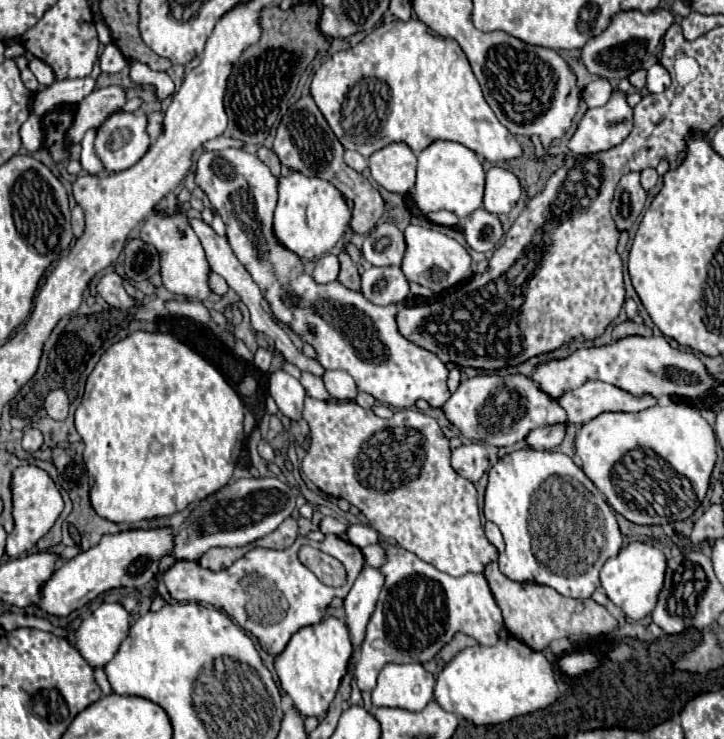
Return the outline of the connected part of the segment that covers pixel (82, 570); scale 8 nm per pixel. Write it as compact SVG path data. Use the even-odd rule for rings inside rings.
M171 529L149 531L121 531L105 535L99 545L81 551L77 557L63 561L53 575L41 585L39 607L47 615L67 617L71 611L81 609L97 595L115 587L141 587L157 575L157 563L163 555L171 555L173 533Z

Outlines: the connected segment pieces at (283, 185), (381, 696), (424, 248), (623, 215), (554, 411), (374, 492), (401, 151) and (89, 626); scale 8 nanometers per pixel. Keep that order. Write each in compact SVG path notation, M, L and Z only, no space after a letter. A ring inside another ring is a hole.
M299 171L287 177L279 177L279 201L273 217L273 235L279 245L293 251L303 261L319 259L329 253L341 239L349 221L349 207L345 205L343 195L331 183L315 177L305 177Z
M385 665L371 693L375 707L399 707L407 711L423 711L433 701L435 677L421 665Z
M409 225L405 229L405 243L407 243L407 251L405 251L401 269L407 277L407 281L419 283L423 287L429 287L435 293L441 293L465 279L469 265L471 265L471 257L455 239L451 239L439 231L421 227L421 225Z
M627 173L617 185L615 199L611 203L611 217L619 231L629 231L645 207L647 193L639 185L639 173Z
M483 373L467 383L461 383L459 389L449 397L443 405L447 419L467 437L473 441L483 441L495 447L515 445L525 439L531 429L561 425L565 423L565 411L543 393L531 379L523 375L495 375Z
M307 397L303 419L311 427L311 443L301 463L305 477L323 493L355 505L385 539L393 539L425 563L455 577L469 571L483 573L487 563L499 559L499 551L481 527L477 489L469 479L453 471L449 463L449 441L433 417L417 409L403 409L391 419L381 419L371 409L363 409L353 401L319 401Z
M391 143L369 157L371 177L391 193L409 195L415 187L417 157L405 143Z
M101 603L75 631L79 653L93 667L109 663L129 631L129 613L121 603Z

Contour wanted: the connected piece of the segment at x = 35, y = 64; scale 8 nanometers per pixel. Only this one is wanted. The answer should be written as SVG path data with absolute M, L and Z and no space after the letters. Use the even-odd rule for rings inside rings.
M31 59L31 61L29 61L29 69L33 71L33 75L37 77L37 81L39 81L41 85L49 87L49 85L55 83L55 73L53 73L53 69L51 69L47 63L43 63L41 59Z

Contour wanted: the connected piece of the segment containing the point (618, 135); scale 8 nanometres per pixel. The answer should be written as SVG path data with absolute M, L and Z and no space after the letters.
M613 91L611 99L603 107L589 109L575 135L569 141L569 149L579 155L591 155L617 147L627 139L633 129L633 109L625 101L625 93Z

